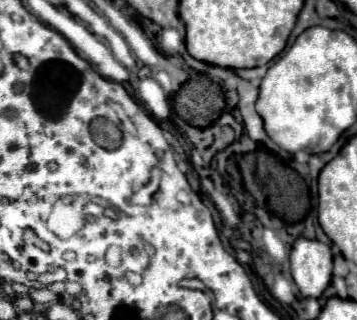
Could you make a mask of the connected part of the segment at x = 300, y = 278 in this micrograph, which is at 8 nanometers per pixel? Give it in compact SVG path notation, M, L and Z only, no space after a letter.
M297 239L291 249L291 275L303 297L319 299L331 283L333 255L317 239Z

